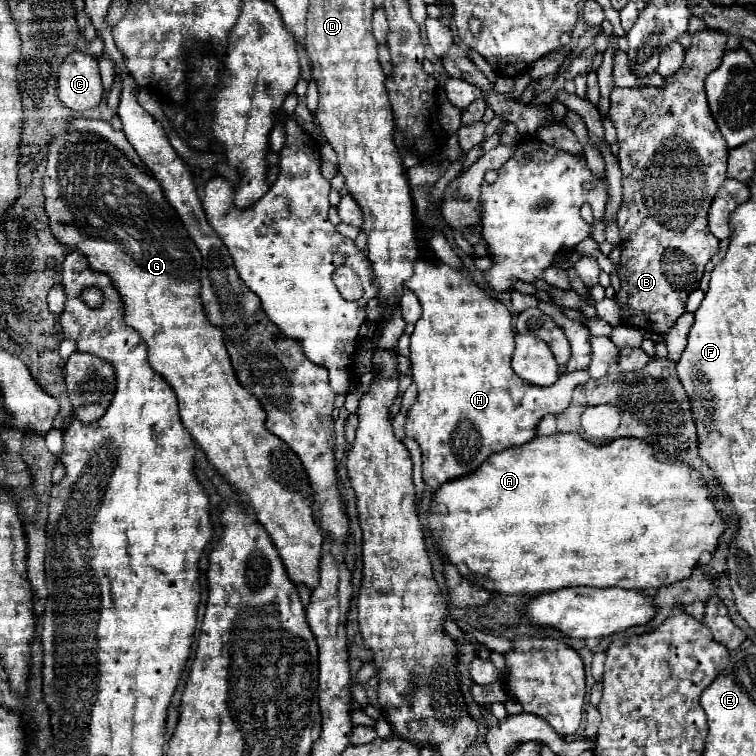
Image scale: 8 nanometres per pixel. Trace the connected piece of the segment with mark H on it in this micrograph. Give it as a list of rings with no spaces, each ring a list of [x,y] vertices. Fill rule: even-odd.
[[[420,260],[414,264],[414,274],[406,280],[406,288],[418,296],[422,318],[416,322],[410,336],[412,378],[418,386],[418,396],[406,410],[404,432],[408,438],[414,438],[422,450],[422,476],[428,492],[434,494],[444,482],[478,470],[490,454],[530,442],[536,436],[538,422],[546,414],[562,414],[570,406],[574,386],[586,382],[590,374],[586,370],[562,374],[548,388],[528,386],[520,376],[516,376],[510,368],[510,354],[514,350],[512,316],[502,302],[490,298],[486,290],[478,288],[468,278],[466,270],[452,270],[438,260]]]

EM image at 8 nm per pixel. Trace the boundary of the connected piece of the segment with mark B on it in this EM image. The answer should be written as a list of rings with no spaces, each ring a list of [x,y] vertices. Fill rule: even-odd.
[[[702,30],[698,34],[692,36],[692,46],[686,52],[684,64],[682,68],[664,80],[662,86],[658,88],[612,88],[610,92],[610,120],[618,132],[618,162],[622,168],[622,204],[620,210],[616,214],[618,220],[618,230],[620,230],[620,248],[622,248],[622,256],[620,256],[620,268],[618,268],[618,276],[620,276],[620,290],[616,294],[616,302],[620,306],[620,318],[624,326],[636,326],[642,328],[646,332],[652,334],[666,334],[674,322],[686,312],[686,300],[690,296],[690,292],[694,292],[700,286],[700,278],[704,274],[704,266],[714,258],[714,254],[718,252],[718,238],[714,238],[714,234],[710,234],[708,230],[708,210],[710,210],[710,202],[714,200],[714,194],[718,192],[718,188],[722,186],[722,182],[728,178],[726,176],[726,158],[728,158],[728,146],[726,140],[722,138],[712,114],[710,114],[710,106],[706,102],[706,88],[704,88],[704,80],[706,76],[716,70],[722,62],[722,56],[726,52],[726,42],[728,36],[722,34],[720,30]],[[638,314],[642,314],[646,320],[632,320],[634,316],[638,318]]]

